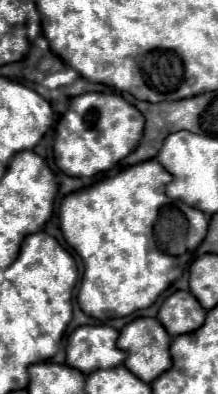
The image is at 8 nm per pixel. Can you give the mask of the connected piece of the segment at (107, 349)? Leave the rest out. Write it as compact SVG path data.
M79 326L67 338L67 364L83 374L121 366L125 354L117 350L117 338L119 332L113 326Z

